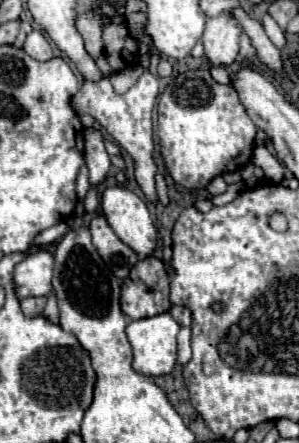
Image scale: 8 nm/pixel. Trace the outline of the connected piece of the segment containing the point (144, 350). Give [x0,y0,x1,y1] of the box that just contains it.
[126,312,180,376]

